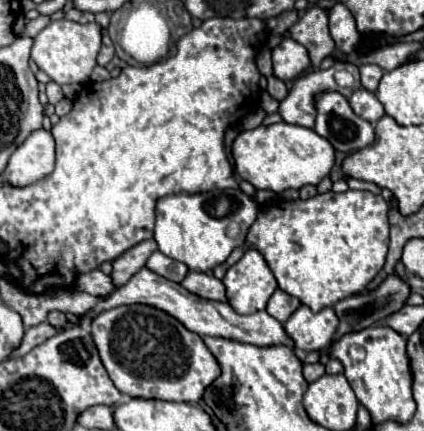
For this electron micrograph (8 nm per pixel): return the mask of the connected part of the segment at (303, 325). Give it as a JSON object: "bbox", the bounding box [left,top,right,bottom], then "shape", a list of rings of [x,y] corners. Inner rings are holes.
{"bbox":[284,305,338,351],"shape":[[[300,305],[284,327],[298,351],[320,351],[332,343],[334,329],[338,329],[338,317],[332,307],[312,313],[306,305]]]}

